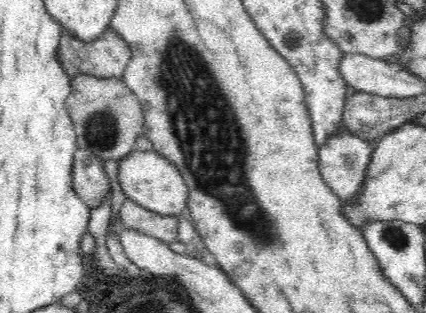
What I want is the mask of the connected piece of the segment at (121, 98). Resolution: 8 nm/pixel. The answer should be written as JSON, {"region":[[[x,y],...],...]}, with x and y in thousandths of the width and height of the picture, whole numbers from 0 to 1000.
{"region":[[[202,233],[181,240],[167,256],[167,300],[155,323],[155,342],[178,422],[181,473],[202,476],[244,514],[254,508],[277,514],[319,476],[319,444],[338,406],[338,364],[329,319],[296,278],[286,249],[244,252]]]}

